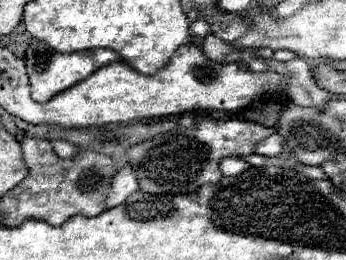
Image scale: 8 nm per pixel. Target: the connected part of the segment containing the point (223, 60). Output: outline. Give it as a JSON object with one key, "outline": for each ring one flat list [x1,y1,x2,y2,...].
{"outline":[[207,34,203,38,203,42,199,44,199,48,203,50,203,54,219,64,229,64,229,62,239,62,239,52,235,48,231,48,231,44,223,42,221,38,217,38,215,34]]}

